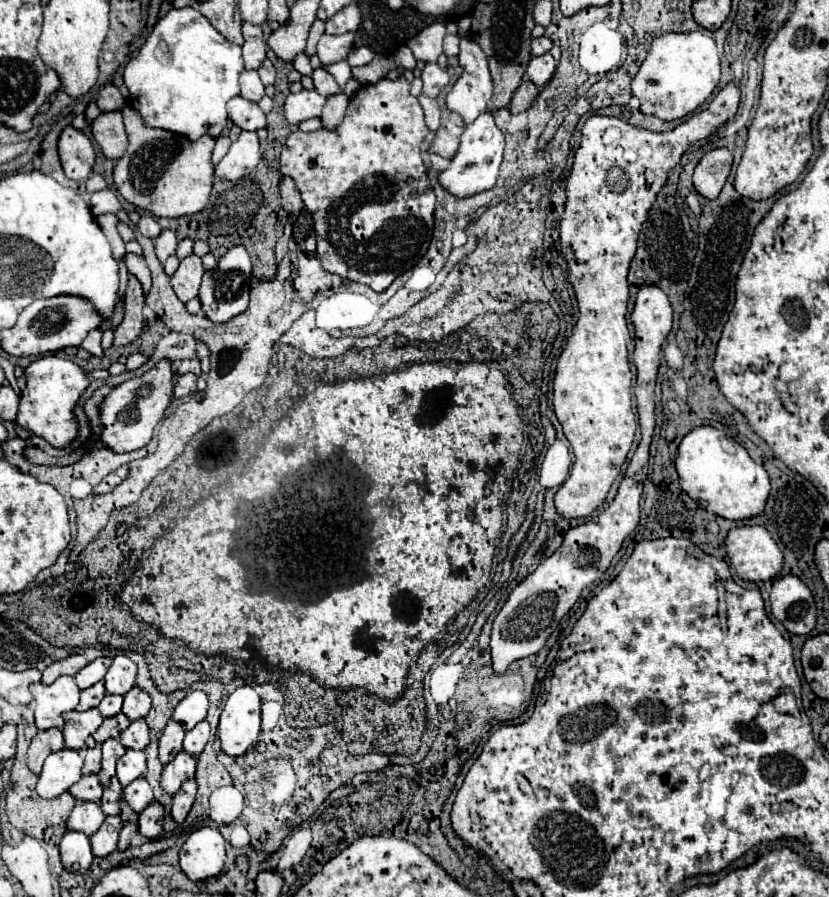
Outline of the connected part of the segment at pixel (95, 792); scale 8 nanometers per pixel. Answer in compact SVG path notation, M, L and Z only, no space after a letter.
M84 775L78 783L74 783L68 789L78 801L100 801L102 797L102 785L98 781L98 775Z

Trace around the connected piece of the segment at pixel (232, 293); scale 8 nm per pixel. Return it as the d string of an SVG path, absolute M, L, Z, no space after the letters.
M242 245L230 247L226 255L218 261L218 267L214 271L204 273L198 297L202 301L202 309L206 311L206 317L214 323L226 323L238 313L242 313L250 301L250 279L252 279L252 265L248 251Z

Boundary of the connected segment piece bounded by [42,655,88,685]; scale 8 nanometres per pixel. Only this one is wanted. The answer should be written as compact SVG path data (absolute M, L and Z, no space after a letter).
M68 655L66 659L54 661L50 667L44 669L42 683L44 683L44 685L50 685L50 683L54 683L58 677L62 677L62 675L76 675L84 665L88 665L88 661L86 661L82 655Z

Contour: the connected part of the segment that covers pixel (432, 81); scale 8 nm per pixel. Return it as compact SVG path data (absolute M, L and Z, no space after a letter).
M426 63L426 67L422 69L422 81L422 93L428 97L438 97L440 91L448 85L448 73L440 69L438 63Z

